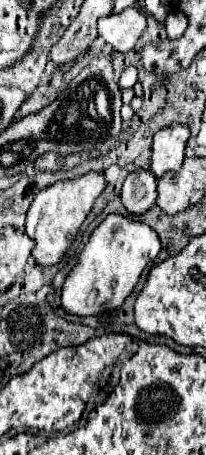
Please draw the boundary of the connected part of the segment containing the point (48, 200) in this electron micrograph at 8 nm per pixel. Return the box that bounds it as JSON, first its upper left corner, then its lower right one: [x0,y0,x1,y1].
[24,172,106,266]

